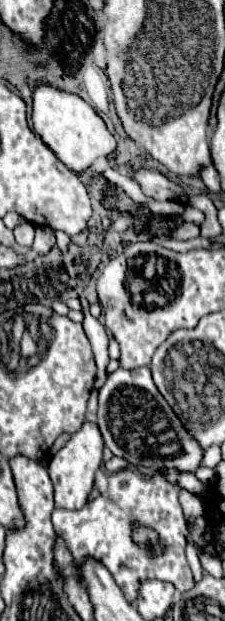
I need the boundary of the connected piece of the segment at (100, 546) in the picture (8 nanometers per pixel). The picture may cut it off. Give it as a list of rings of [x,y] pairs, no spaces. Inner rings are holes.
[[[124,469],[124,471],[118,471],[114,475],[110,475],[108,479],[108,489],[96,497],[94,501],[88,501],[80,511],[64,511],[64,509],[56,509],[52,513],[52,523],[54,523],[54,529],[58,535],[62,535],[74,555],[74,561],[76,565],[80,565],[84,561],[84,557],[96,557],[100,559],[106,569],[114,575],[116,583],[122,587],[126,599],[130,603],[134,603],[136,599],[136,593],[138,593],[138,585],[140,581],[144,579],[162,579],[162,581],[170,581],[178,591],[188,591],[194,587],[194,577],[192,577],[192,571],[188,567],[188,561],[186,561],[186,521],[184,521],[184,515],[182,515],[182,507],[178,503],[178,489],[168,483],[162,475],[152,475],[150,479],[146,479],[142,473],[138,471],[132,471],[132,469]],[[132,521],[140,521],[148,527],[154,527],[158,533],[160,533],[160,539],[162,543],[166,545],[166,551],[158,557],[152,557],[148,555],[146,549],[138,547],[132,539],[130,539],[130,523]]]

